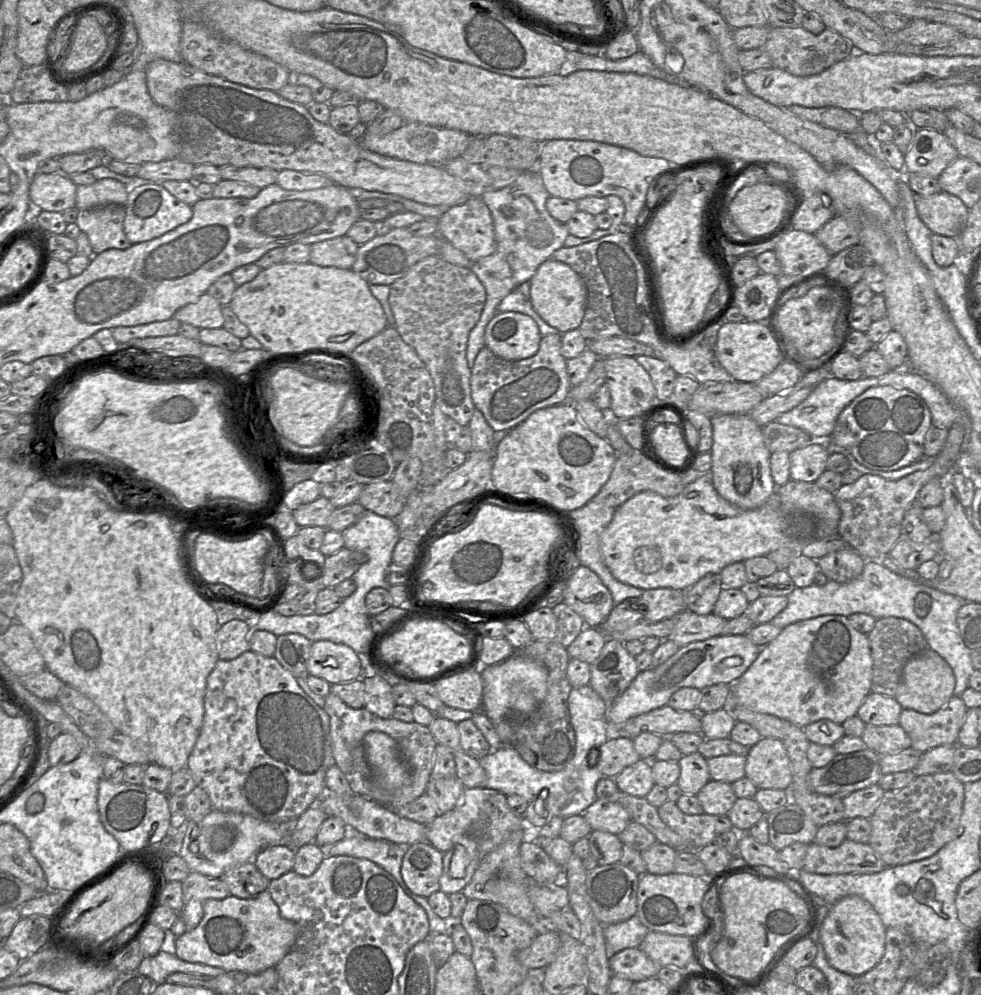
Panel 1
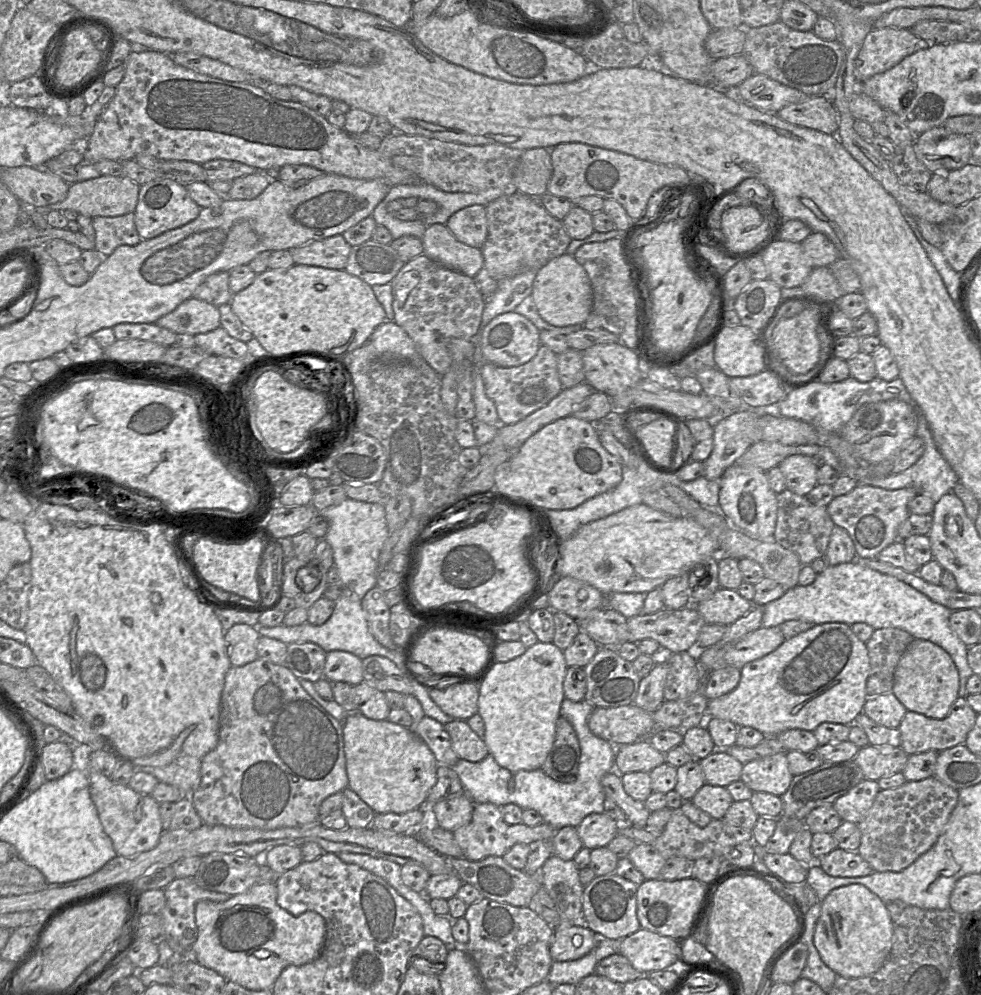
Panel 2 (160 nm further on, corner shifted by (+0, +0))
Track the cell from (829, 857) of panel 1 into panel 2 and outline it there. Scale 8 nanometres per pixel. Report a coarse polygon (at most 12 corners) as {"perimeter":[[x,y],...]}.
{"perimeter":[[836,848],[816,861],[833,877],[874,872],[858,851]]}

